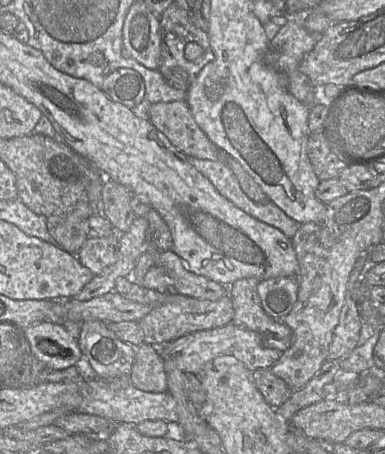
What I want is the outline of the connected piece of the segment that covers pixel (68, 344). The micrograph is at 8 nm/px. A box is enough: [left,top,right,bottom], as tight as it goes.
[23,321,82,370]

